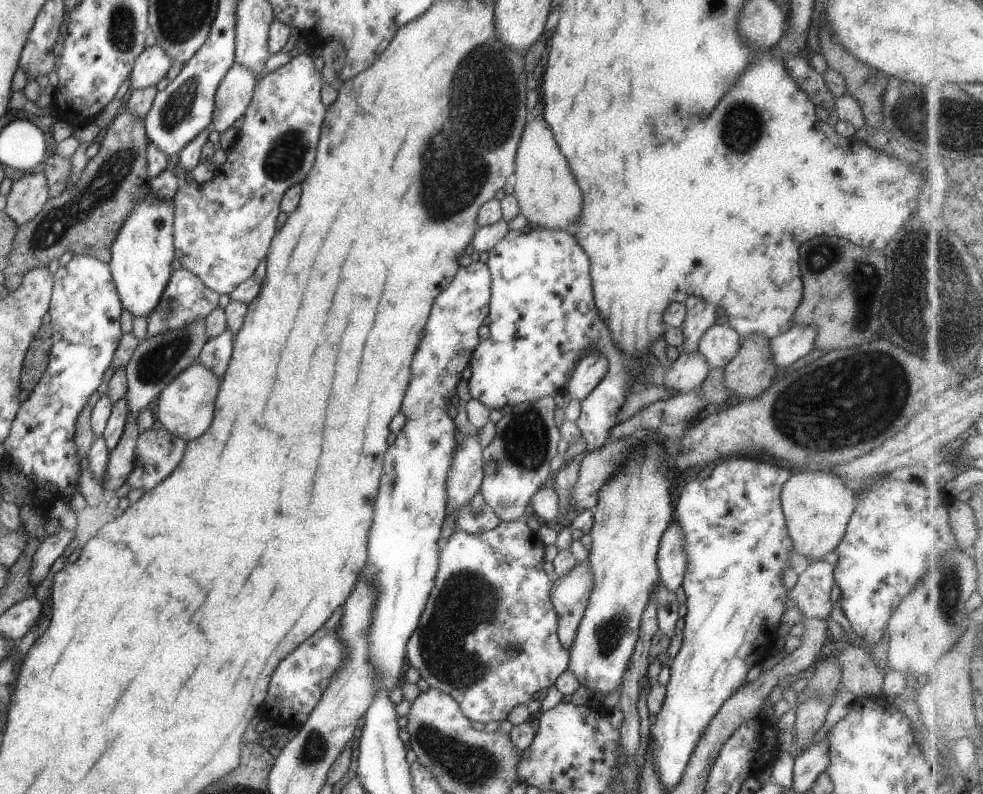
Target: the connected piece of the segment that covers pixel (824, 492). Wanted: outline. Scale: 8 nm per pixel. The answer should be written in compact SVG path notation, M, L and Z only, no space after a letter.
M809 468L794 469L790 478L783 484L783 487L781 488L780 491L781 509L786 521L786 526L788 528L788 536L792 541L793 553L805 556L805 558L810 558L812 563L813 561L822 561L825 554L829 555L829 553L833 552L833 550L839 545L841 538L843 538L847 522L849 521L849 518L851 517L851 514L855 509L854 500L855 500L855 493L852 492L851 489L848 489L845 483L843 483L837 476L834 476L830 472L830 470L811 470Z

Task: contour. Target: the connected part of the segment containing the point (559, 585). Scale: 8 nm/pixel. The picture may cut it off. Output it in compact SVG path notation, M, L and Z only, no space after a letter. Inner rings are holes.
M587 560L576 563L565 576L552 581L550 596L556 612L556 635L565 650L571 648L592 588Z

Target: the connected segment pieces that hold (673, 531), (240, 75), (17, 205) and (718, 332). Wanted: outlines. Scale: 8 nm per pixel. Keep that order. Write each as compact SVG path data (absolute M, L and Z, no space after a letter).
M671 520L660 536L656 554L656 567L659 571L658 582L667 586L667 592L675 593L682 586L686 566L684 542L680 528Z
M233 61L215 90L212 130L223 132L242 116L252 97L255 76L255 72Z
M43 172L27 173L13 180L6 195L4 211L17 225L29 222L49 197L49 188Z
M713 324L698 343L698 354L709 369L724 367L735 357L741 338L725 324Z

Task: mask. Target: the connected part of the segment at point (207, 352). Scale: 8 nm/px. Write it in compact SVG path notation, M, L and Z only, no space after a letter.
M225 328L215 338L209 338L203 344L196 361L214 372L217 378L221 378L232 353L233 337L231 330Z

